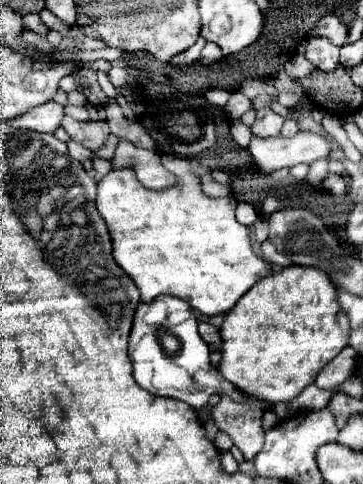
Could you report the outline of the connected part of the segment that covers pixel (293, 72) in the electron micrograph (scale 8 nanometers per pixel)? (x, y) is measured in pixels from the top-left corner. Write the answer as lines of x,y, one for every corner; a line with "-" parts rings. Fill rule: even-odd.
303,54
293,56
293,58
285,64
287,76
309,76
309,72
313,72
313,70
315,70
315,66
313,66

